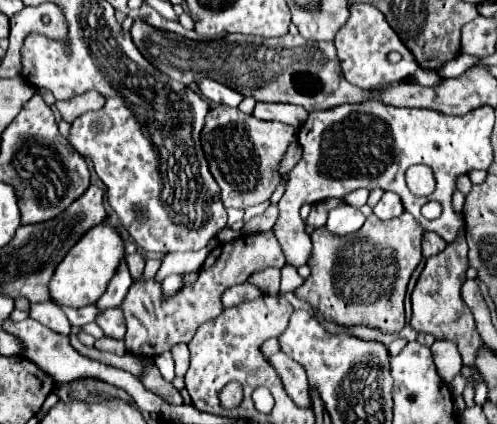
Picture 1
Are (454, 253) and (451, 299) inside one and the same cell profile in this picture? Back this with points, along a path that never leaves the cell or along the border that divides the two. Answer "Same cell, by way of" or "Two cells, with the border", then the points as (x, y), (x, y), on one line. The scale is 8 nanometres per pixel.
Same cell, by way of (453, 276)

